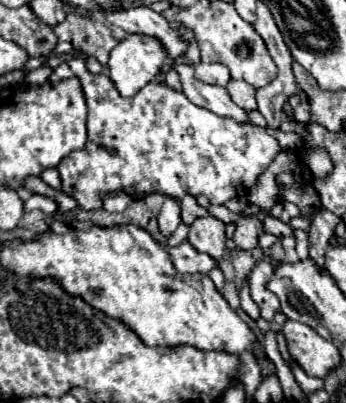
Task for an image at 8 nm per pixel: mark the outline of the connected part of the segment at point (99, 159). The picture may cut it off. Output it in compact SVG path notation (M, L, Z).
M70 59L60 63L50 83L66 77L80 77L84 97L88 103L88 145L80 153L70 153L60 163L60 179L66 195L78 201L80 209L100 209L102 193L106 191L136 191L136 193L160 193L174 199L182 199L186 193L204 193L210 203L226 203L232 197L242 197L254 185L256 177L274 161L280 151L278 141L258 125L236 125L226 117L216 117L212 111L192 105L184 93L172 91L164 83L148 83L134 97L122 97L106 73L94 75L86 69L84 59Z

